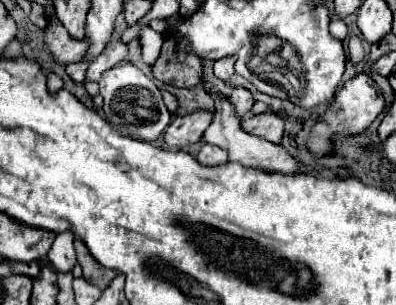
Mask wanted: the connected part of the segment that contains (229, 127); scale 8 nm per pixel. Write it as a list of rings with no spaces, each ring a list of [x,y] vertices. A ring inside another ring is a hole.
[[[212,91],[214,97],[214,113],[212,113],[212,123],[208,125],[208,129],[204,131],[204,141],[218,145],[222,149],[228,151],[228,159],[242,163],[244,167],[256,167],[256,169],[264,169],[264,171],[272,171],[272,173],[284,173],[284,175],[292,175],[298,173],[298,161],[282,147],[276,143],[266,143],[264,139],[250,135],[246,131],[242,131],[240,127],[240,117],[236,113],[236,109],[232,107],[232,103],[228,101],[228,97],[222,91]]]

